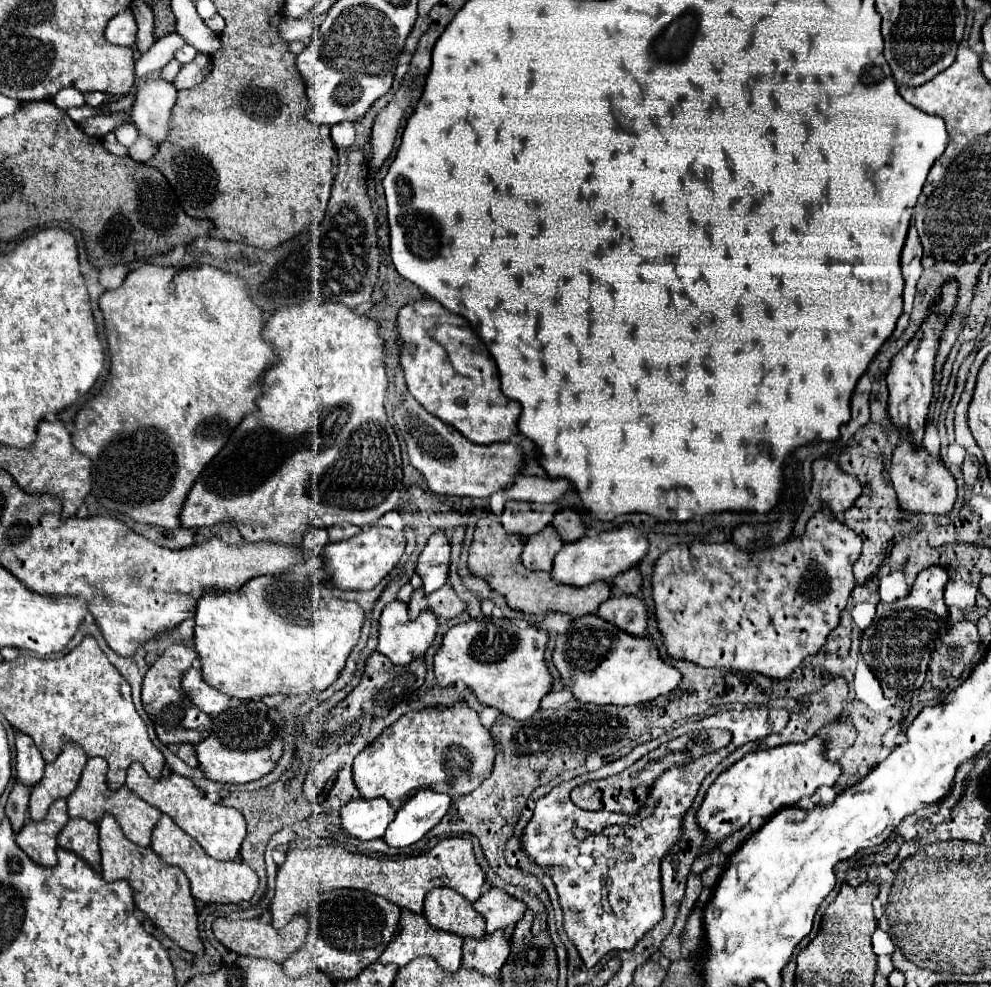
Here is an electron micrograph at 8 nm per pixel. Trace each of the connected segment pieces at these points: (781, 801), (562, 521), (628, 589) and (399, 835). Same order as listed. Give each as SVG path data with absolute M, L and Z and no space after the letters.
M816 735L806 743L752 751L722 771L710 785L696 815L700 827L706 831L704 851L710 851L718 845L718 841L742 829L754 815L768 819L780 811L780 807L794 805L800 797L810 797L820 785L834 785L842 775L842 767L828 761L824 753L824 739Z
M560 509L552 521L552 525L558 529L558 533L562 535L562 539L568 541L578 541L580 537L584 537L586 533L586 525L582 521L582 513L574 511L574 509Z
M632 567L632 569L616 575L612 579L612 587L614 587L614 593L620 593L620 595L636 595L636 593L640 593L640 589L642 589L640 569Z
M424 789L424 793L416 793L408 805L398 809L396 819L384 833L384 841L390 847L408 847L420 841L436 823L440 823L452 803L454 801L450 801L450 797L428 789Z

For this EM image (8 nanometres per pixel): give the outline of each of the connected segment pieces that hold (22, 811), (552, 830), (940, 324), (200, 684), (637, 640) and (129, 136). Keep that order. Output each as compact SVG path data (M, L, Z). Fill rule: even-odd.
M16 781L8 803L6 803L6 815L14 827L14 831L18 833L18 829L24 825L26 821L26 809L28 809L28 797L30 797L30 789L26 785L22 785L20 781Z
M766 705L744 711L724 711L716 715L728 715L728 721L732 721L734 737L730 745L684 765L674 765L660 777L656 777L650 787L644 809L640 809L640 813L630 815L628 823L622 823L620 831L614 831L614 839L610 841L610 853L596 853L604 859L604 869L600 863L594 863L592 867L584 869L578 865L576 859L580 853L596 851L592 847L592 837L604 835L602 829L612 829L616 825L616 813L584 811L570 801L570 789L590 779L598 779L598 771L564 781L536 801L534 815L522 835L522 847L530 857L536 859L538 865L544 867L544 871L556 883L560 907L564 911L564 931L576 945L588 969L594 967L612 949L632 949L636 941L664 917L660 865L662 859L670 853L670 849L682 839L680 821L684 819L684 813L692 807L692 801L696 799L706 775L736 747L748 741L760 741L772 733L780 733L788 723L786 709L772 709ZM624 833L628 833L628 851L626 845L620 841ZM616 847L620 847L624 853L616 853L620 851ZM612 869L616 869L618 873L610 875Z
M948 279L942 289L938 299L934 301L930 315L924 319L924 325L916 331L916 337L908 341L906 347L892 359L886 381L890 389L890 399L888 399L888 411L890 411L890 421L898 427L910 433L912 443L920 445L924 437L924 425L926 425L926 415L928 407L932 401L932 377L934 377L934 363L936 363L936 345L940 343L940 333L944 333L944 321L948 321L948 313L956 309L956 297L958 297L958 287L956 281Z
M190 667L184 677L182 677L182 687L188 693L188 697L192 699L194 705L198 705L204 713L216 717L218 713L222 713L224 709L230 707L230 697L226 693L220 693L218 689L212 689L204 679L202 679L202 671Z
M598 615L574 619L570 629L558 635L552 661L564 685L582 703L636 705L670 693L682 681L682 673L660 657L650 637L632 637Z
M124 123L124 125L118 127L114 133L116 133L118 141L120 141L122 145L126 145L126 147L130 147L130 145L136 141L136 137L138 137L138 129L134 127L134 123Z

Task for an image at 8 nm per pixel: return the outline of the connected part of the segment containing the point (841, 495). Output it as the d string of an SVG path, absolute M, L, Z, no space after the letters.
M816 459L812 463L812 487L820 487L820 499L830 505L832 513L846 511L862 493L860 481L856 481L856 477L852 477L850 473L844 473L834 459Z

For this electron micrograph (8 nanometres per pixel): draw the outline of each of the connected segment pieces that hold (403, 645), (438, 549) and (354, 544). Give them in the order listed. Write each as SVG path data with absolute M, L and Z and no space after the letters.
M392 601L384 607L380 617L380 635L378 635L378 651L386 657L390 657L396 665L406 665L426 653L426 649L432 645L436 631L438 631L440 619L434 613L420 613L416 619L408 617L408 607L402 601Z
M436 531L430 539L424 551L420 553L420 561L416 565L416 573L424 581L424 593L432 593L440 589L444 583L448 583L448 571L450 571L450 541L442 531Z
M372 525L366 531L362 529L356 537L346 541L328 543L324 549L324 569L330 573L332 583L338 589L362 589L368 591L380 583L400 561L406 549L404 531L394 531L390 527Z

